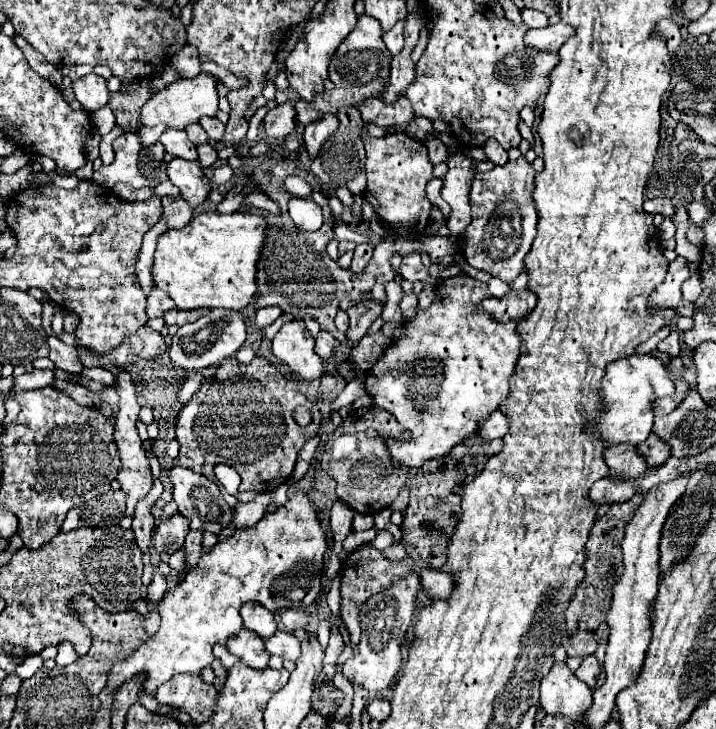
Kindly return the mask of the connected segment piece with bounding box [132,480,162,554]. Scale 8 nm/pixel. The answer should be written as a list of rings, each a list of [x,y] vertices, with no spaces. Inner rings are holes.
[[[154,480],[154,486],[150,490],[150,494],[138,502],[136,506],[136,512],[134,512],[134,518],[132,518],[132,530],[136,534],[136,542],[138,542],[138,548],[146,554],[152,546],[150,538],[152,538],[152,530],[154,530],[154,518],[150,514],[150,508],[154,506],[156,498],[162,494],[162,484],[160,480]]]

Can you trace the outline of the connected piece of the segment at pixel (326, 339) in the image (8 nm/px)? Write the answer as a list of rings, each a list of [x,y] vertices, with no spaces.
[[[320,332],[318,336],[316,336],[316,354],[320,356],[320,358],[324,358],[324,360],[328,360],[328,358],[332,358],[334,356],[334,348],[336,348],[336,338],[332,336],[332,334],[328,334],[328,332]]]

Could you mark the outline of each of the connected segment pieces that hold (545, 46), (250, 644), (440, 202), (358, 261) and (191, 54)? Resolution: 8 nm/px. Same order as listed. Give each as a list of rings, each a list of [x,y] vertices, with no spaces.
[[[558,22],[540,30],[528,30],[524,42],[528,48],[536,52],[558,52],[560,46],[566,42],[566,38],[570,38],[572,34],[574,34],[572,26]]]
[[[240,630],[234,638],[230,638],[230,642],[226,644],[226,648],[238,656],[242,662],[246,662],[248,666],[252,666],[254,670],[264,670],[268,668],[268,660],[270,654],[264,648],[264,640],[254,634],[252,630]]]
[[[433,178],[428,182],[426,186],[426,192],[430,202],[440,208],[444,216],[444,220],[446,221],[448,216],[450,216],[451,209],[441,197],[440,190],[442,185],[443,181],[441,178]]]
[[[358,244],[354,248],[354,258],[352,258],[350,270],[352,272],[362,272],[366,268],[366,264],[370,262],[370,258],[372,258],[372,250],[374,250],[374,246],[370,246],[370,244]]]
[[[188,44],[178,54],[172,56],[170,66],[180,74],[180,78],[196,78],[202,72],[200,60],[198,60],[198,50]]]

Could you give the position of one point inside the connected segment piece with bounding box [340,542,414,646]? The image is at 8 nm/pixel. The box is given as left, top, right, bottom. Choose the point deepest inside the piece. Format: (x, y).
(365, 572)

